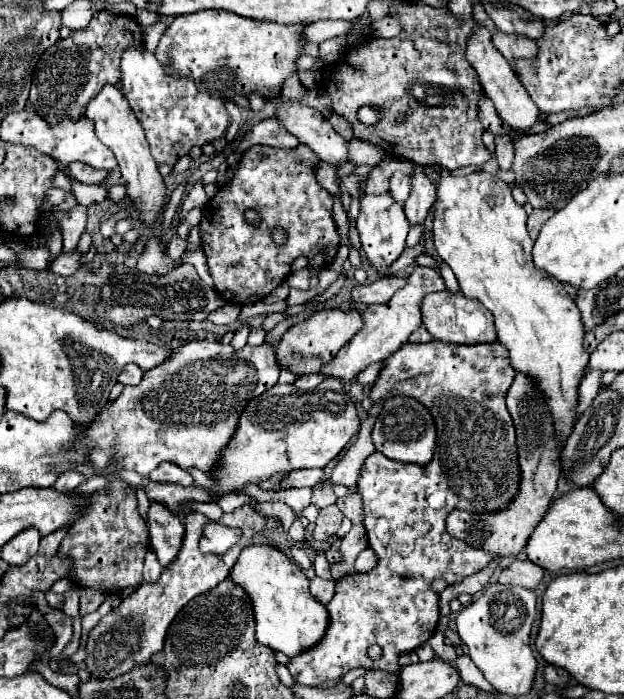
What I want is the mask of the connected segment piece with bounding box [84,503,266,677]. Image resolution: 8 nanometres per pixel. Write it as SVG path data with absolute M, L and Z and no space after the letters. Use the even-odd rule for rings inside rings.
M254 503L242 505L238 509L234 509L232 513L224 513L220 523L226 527L236 527L242 531L242 539L240 543L236 543L232 549L228 549L228 553L224 555L212 555L212 553L200 553L198 545L200 545L200 537L202 537L202 529L204 525L212 523L206 515L202 513L188 513L184 519L184 541L182 541L182 549L176 555L176 559L166 565L162 569L162 575L156 583L142 583L136 593L132 593L130 597L122 599L120 607L112 609L106 617L102 617L102 621L90 631L88 635L88 657L86 657L86 667L90 673L98 673L100 677L118 677L122 673L128 673L134 665L140 663L148 663L150 657L154 653L158 653L164 645L164 635L168 625L172 623L172 619L176 617L176 613L196 595L210 591L212 587L216 587L220 581L224 581L230 571L232 565L236 563L240 551L248 545L248 541L262 531L262 527L266 525L266 517L260 515L254 507Z

